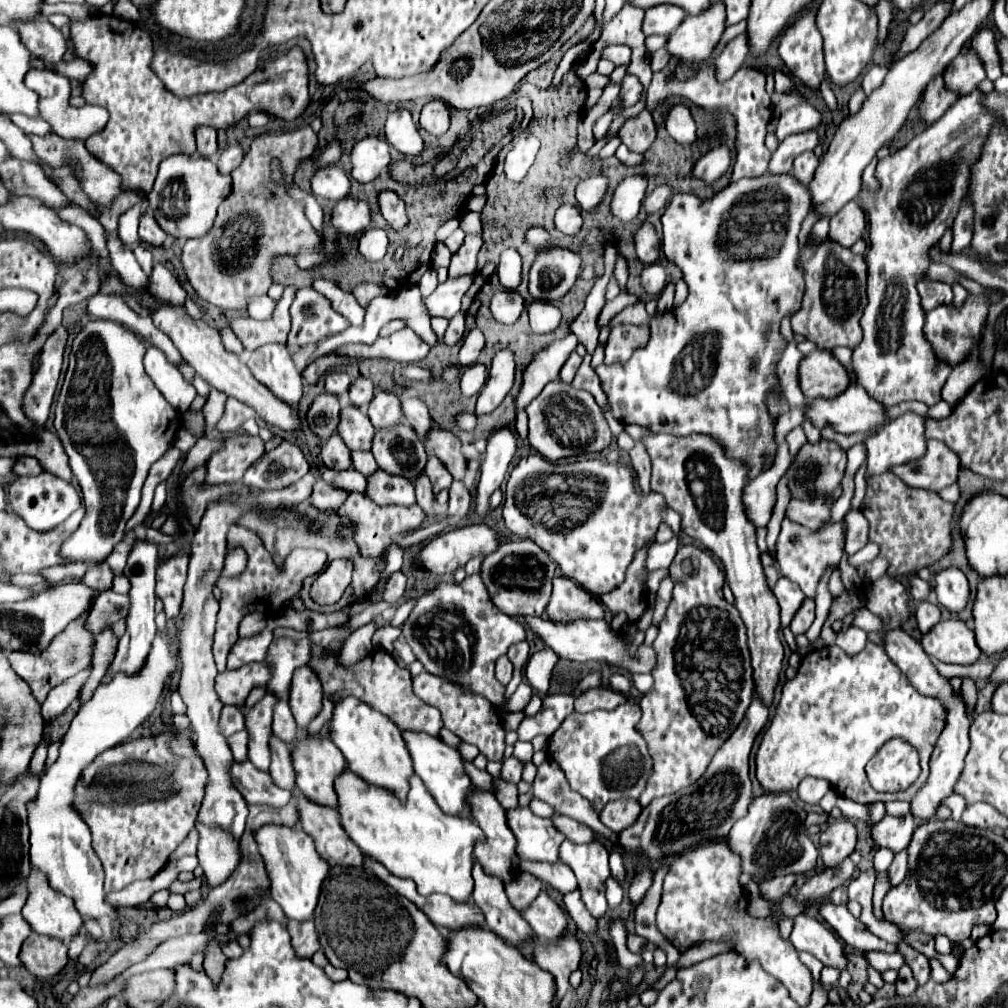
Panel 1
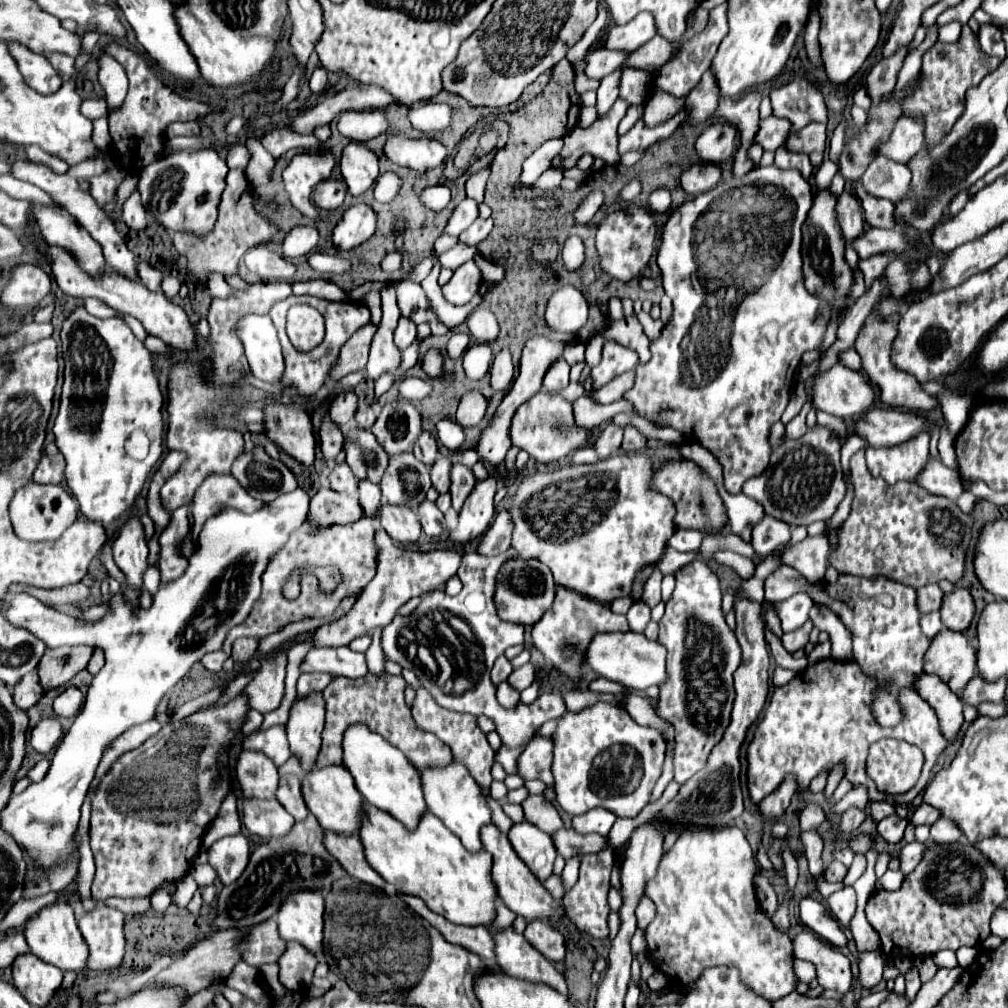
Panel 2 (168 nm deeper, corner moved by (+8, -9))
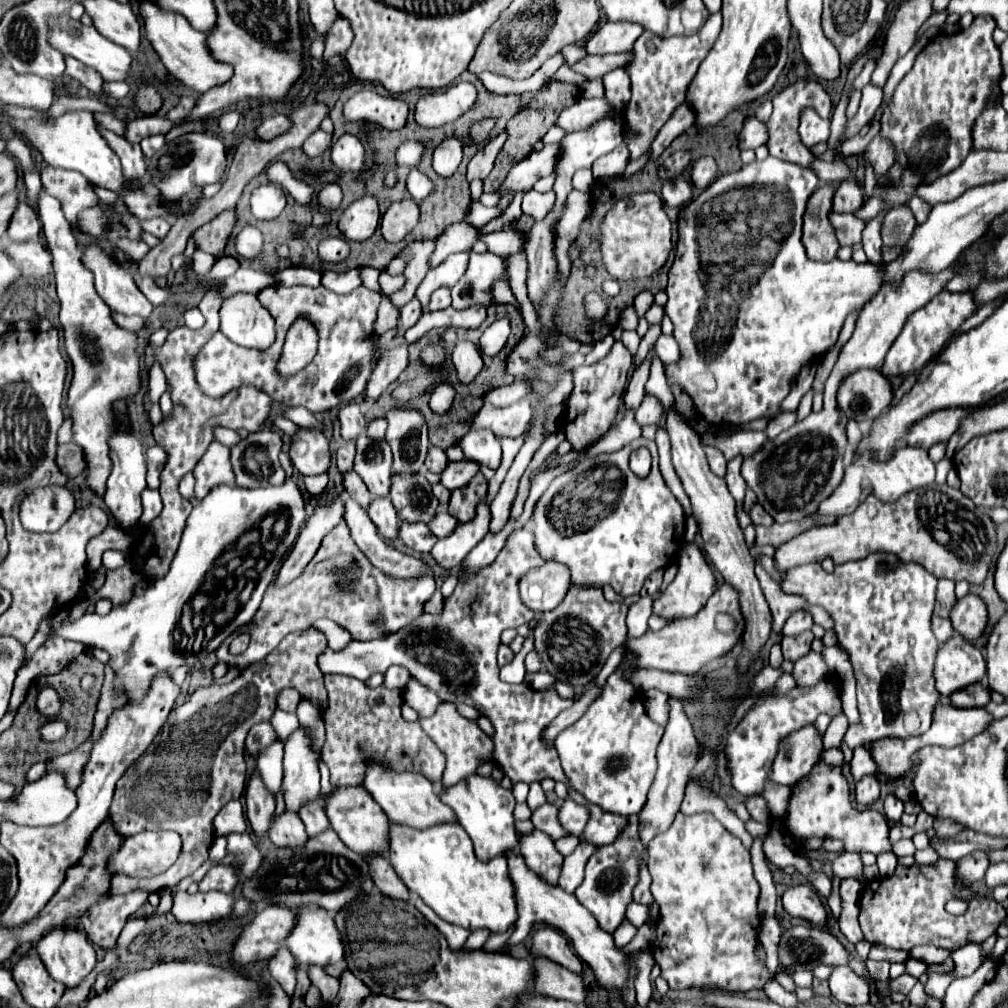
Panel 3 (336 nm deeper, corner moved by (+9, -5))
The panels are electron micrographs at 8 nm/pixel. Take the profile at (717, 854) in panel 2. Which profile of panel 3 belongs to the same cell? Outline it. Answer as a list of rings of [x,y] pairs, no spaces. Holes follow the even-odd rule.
[[[679,813],[673,825],[649,843],[647,857],[649,873],[653,877],[651,895],[661,907],[661,925],[657,921],[657,937],[651,943],[651,953],[655,963],[661,967],[661,977],[671,989],[721,987],[727,993],[739,993],[749,989],[765,989],[769,981],[775,981],[775,973],[761,965],[757,957],[757,927],[761,927],[761,917],[757,911],[759,885],[753,877],[749,851],[735,835],[731,835],[711,813]]]

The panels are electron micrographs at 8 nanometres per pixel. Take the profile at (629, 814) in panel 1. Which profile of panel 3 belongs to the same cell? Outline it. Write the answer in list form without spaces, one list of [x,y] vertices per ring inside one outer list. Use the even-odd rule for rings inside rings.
[[[569,797],[559,809],[559,821],[571,835],[579,835],[589,821],[589,811],[585,811],[585,807],[581,807],[579,803],[573,803],[573,799]]]

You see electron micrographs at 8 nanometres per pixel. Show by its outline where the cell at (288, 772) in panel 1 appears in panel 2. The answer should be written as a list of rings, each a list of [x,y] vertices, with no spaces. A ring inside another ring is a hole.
[[[284,775],[280,777],[280,787],[276,799],[282,803],[282,807],[296,819],[302,821],[308,817],[308,807],[302,797],[302,781],[296,775]]]

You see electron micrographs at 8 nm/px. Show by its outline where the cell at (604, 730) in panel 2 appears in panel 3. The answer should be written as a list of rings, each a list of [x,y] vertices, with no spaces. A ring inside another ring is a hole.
[[[621,663],[607,679],[601,695],[589,705],[589,711],[557,735],[555,749],[573,791],[585,795],[589,803],[597,803],[603,811],[631,817],[645,805],[647,791],[653,783],[661,727],[645,715],[641,693],[621,677],[621,671],[625,669],[629,667]]]

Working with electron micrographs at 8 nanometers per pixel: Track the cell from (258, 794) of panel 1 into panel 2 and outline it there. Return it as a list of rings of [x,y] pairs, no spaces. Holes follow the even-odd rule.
[[[242,799],[242,821],[252,835],[258,835],[262,839],[284,837],[296,823],[294,817],[286,813],[286,809],[276,799]]]

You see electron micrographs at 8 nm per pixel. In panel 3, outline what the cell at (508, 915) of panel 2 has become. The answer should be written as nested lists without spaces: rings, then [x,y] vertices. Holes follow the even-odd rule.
[[[473,931],[465,943],[465,949],[481,949],[489,939],[489,931]]]

